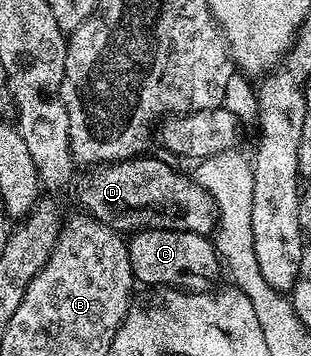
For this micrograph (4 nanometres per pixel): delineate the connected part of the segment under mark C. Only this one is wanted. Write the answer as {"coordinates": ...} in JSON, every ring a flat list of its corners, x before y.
{"coordinates":[[139,229,128,238,130,263,135,279,146,288,177,288,187,292,206,292,220,270,220,259,209,237,183,230]]}

